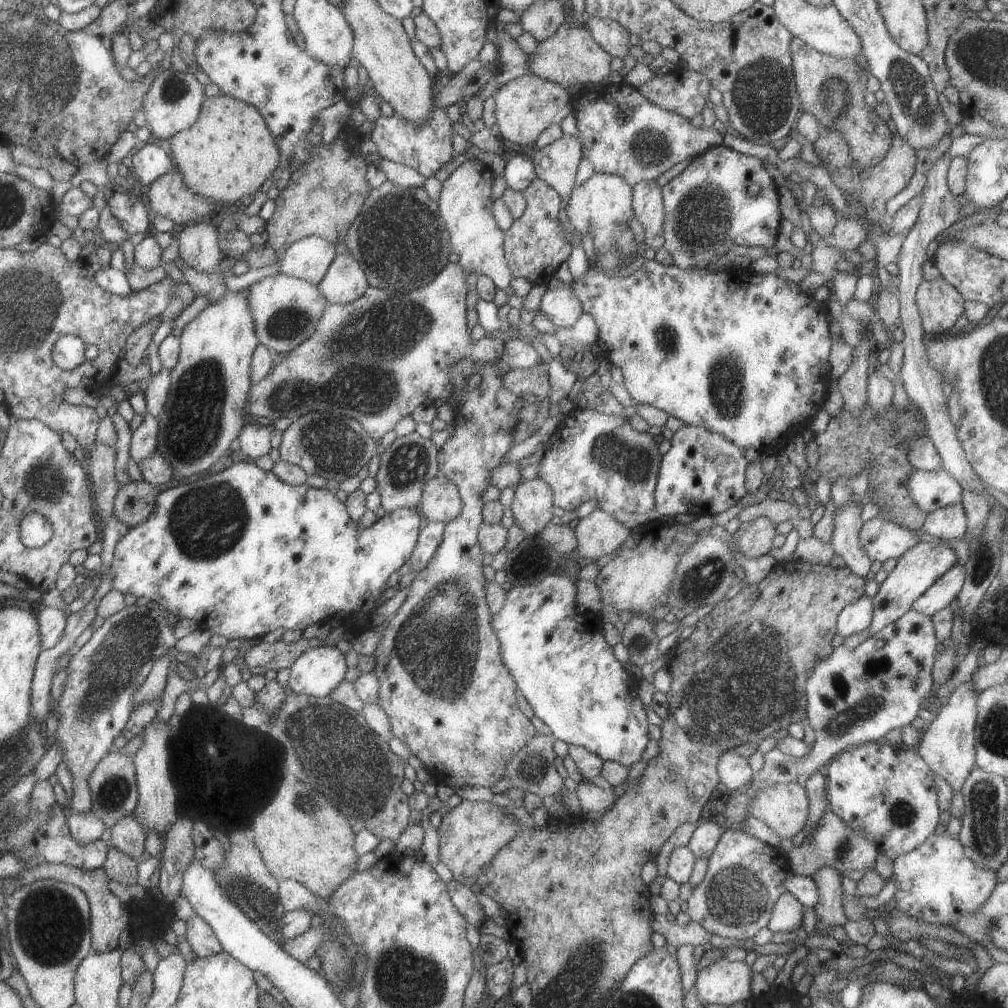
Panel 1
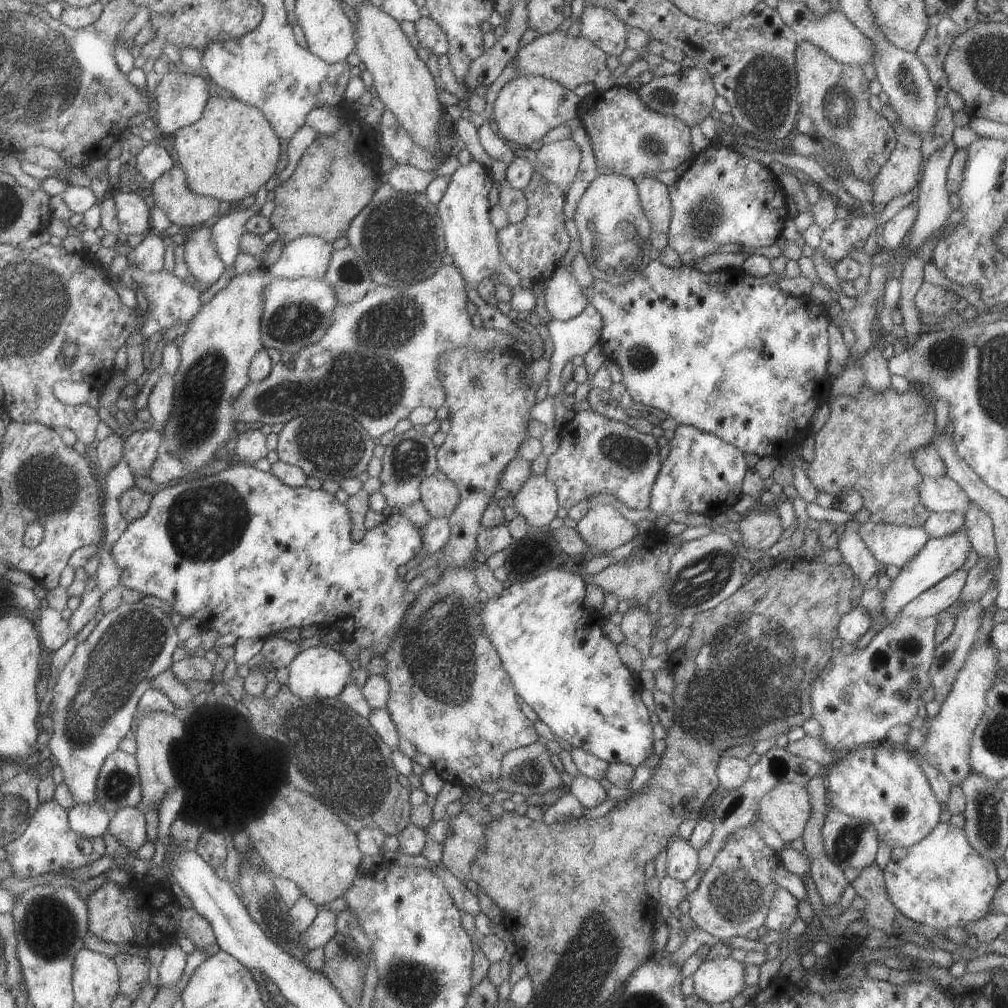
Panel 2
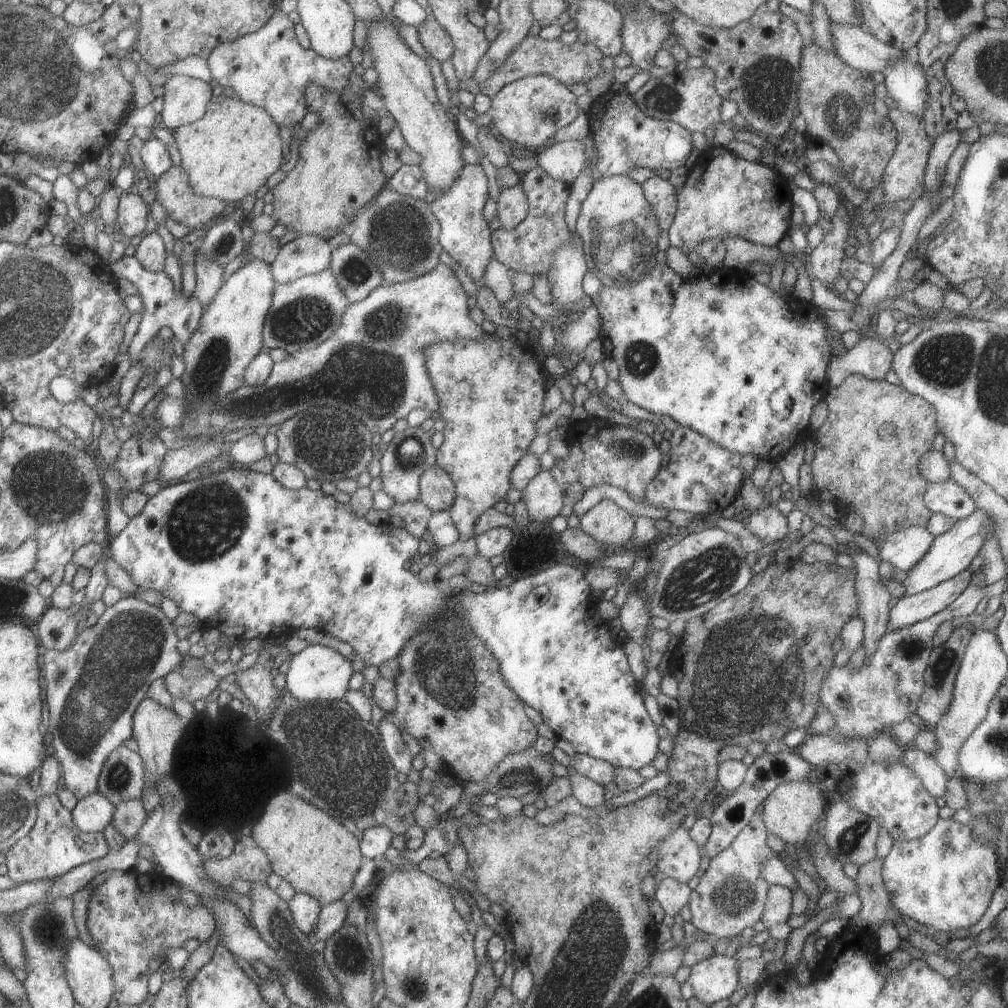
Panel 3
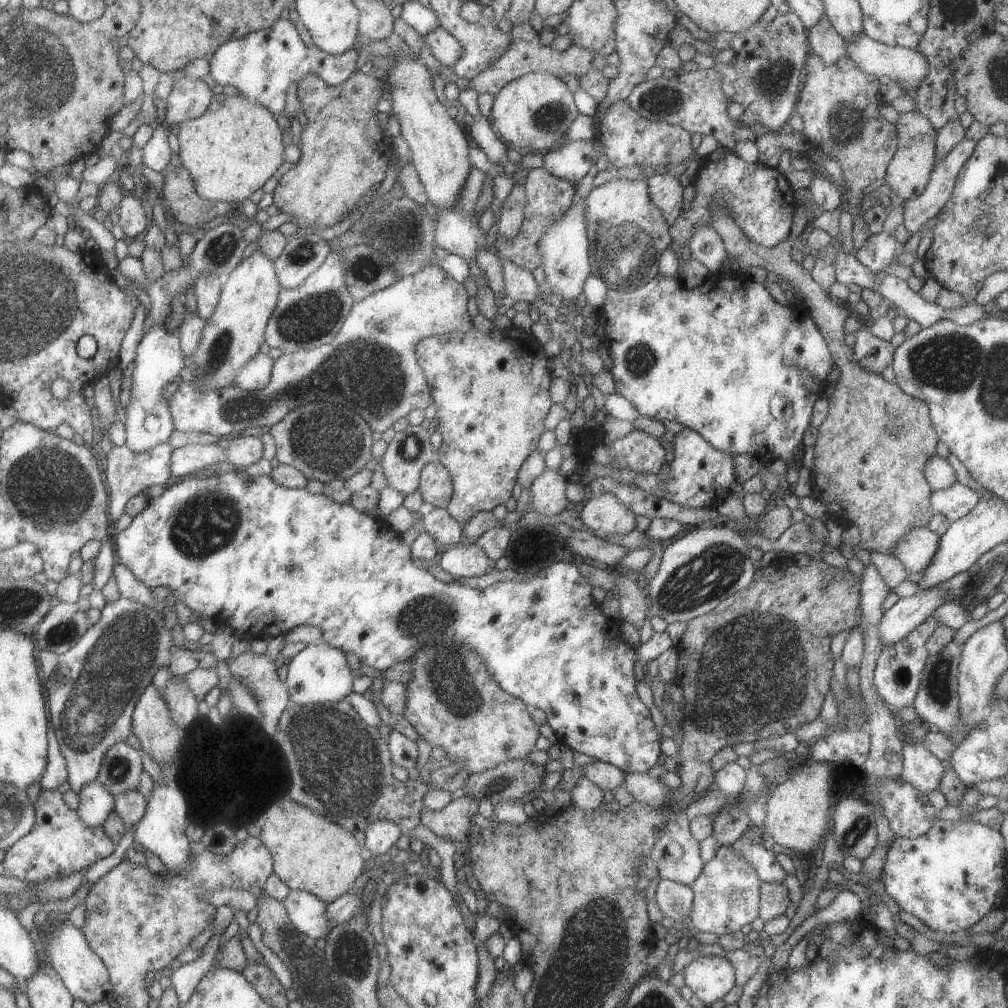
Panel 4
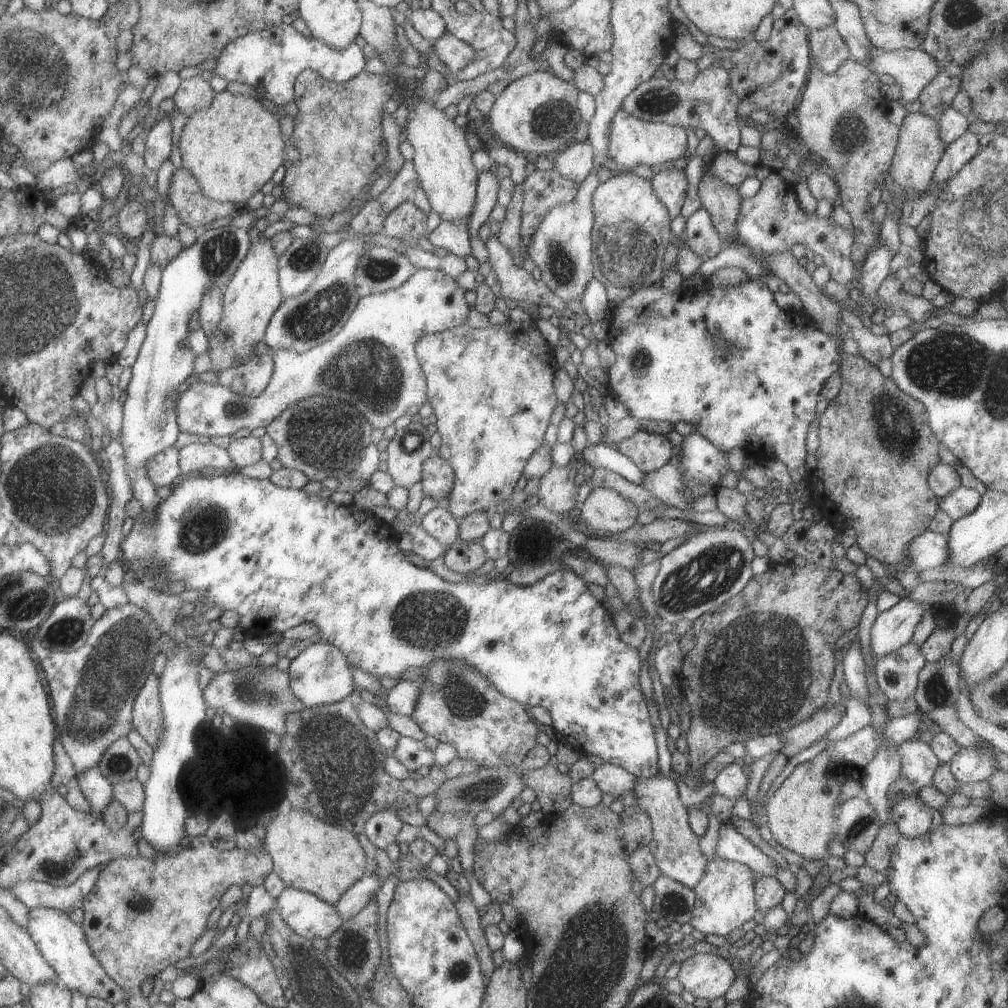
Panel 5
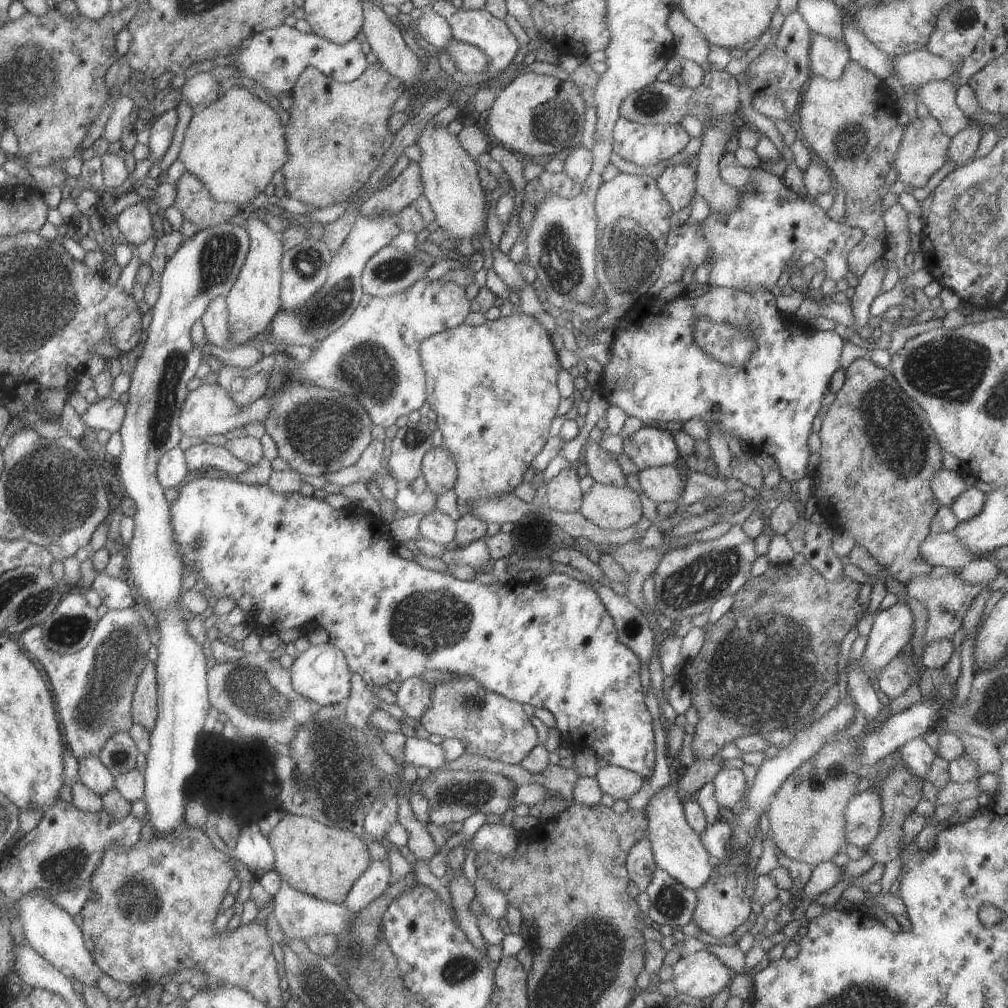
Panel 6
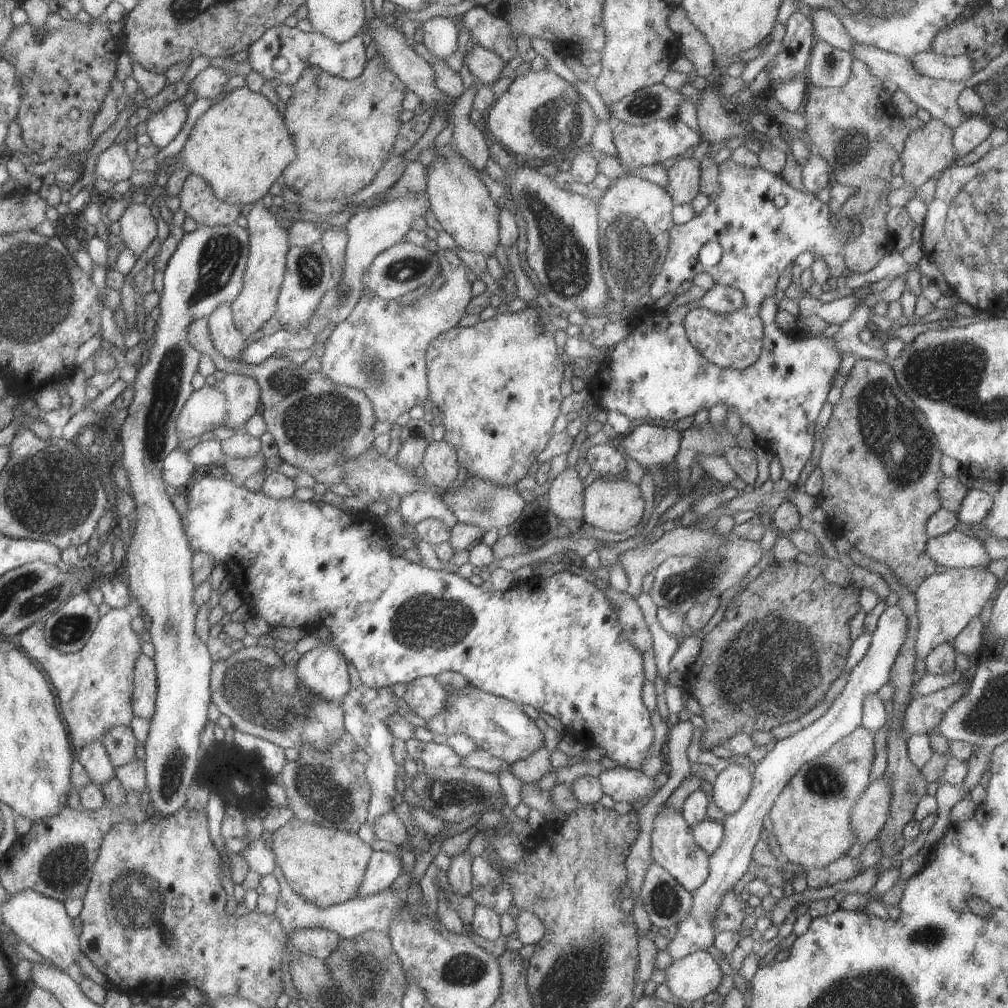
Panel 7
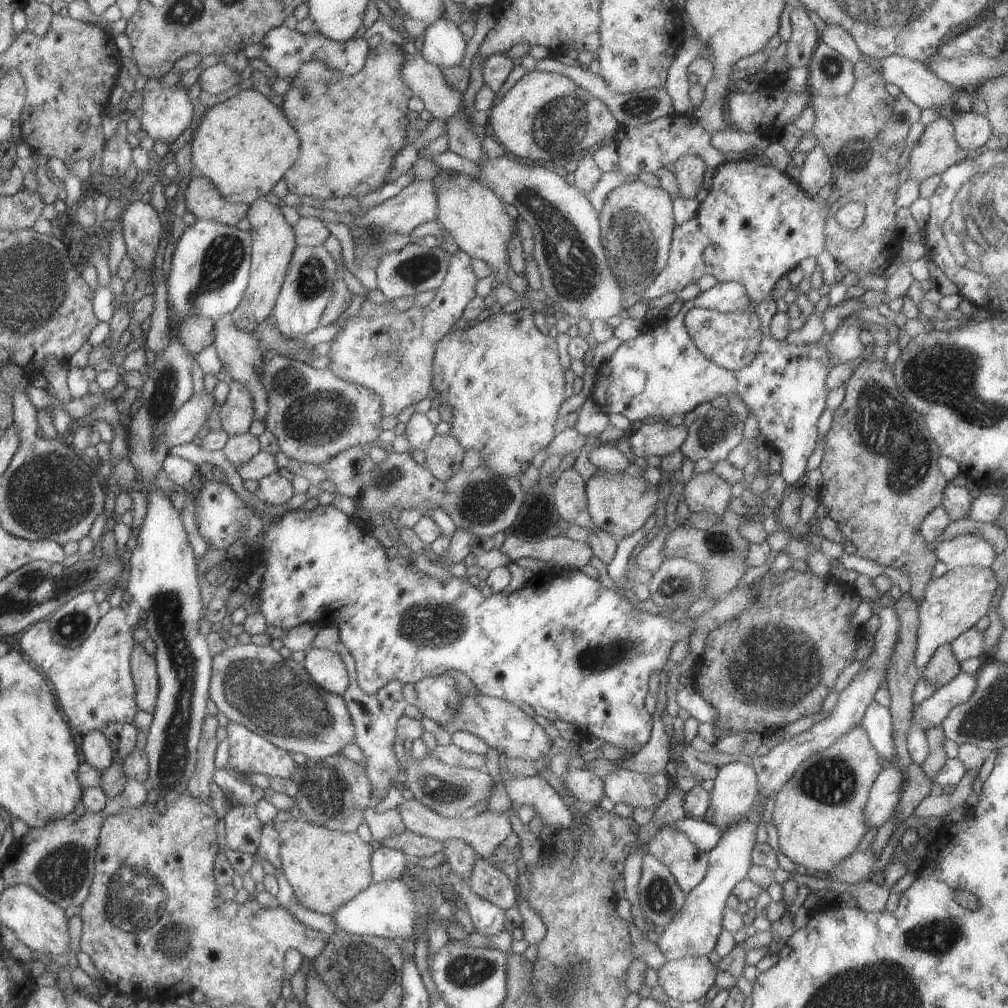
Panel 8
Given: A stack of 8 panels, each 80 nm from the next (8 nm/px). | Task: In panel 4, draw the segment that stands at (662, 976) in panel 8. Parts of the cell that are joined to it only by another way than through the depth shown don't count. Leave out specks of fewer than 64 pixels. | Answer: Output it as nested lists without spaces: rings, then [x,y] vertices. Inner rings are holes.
[[[697,956],[682,971],[685,986],[706,1007],[734,986],[734,968],[721,956]]]

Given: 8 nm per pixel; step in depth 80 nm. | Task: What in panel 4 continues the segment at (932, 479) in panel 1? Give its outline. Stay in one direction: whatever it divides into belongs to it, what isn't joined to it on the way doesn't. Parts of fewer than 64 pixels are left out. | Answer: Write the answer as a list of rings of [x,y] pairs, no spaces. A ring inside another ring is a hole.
[[[959,482],[949,488],[932,491],[929,496],[929,503],[935,513],[943,514],[950,522],[966,516],[979,500],[977,492],[962,486]]]

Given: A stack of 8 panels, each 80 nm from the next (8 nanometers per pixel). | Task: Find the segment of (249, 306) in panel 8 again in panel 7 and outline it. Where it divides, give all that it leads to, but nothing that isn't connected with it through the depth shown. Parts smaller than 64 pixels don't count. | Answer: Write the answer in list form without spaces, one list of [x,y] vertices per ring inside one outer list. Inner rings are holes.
[[[254,202],[245,209],[249,250],[246,267],[242,276],[242,287],[229,306],[235,328],[246,337],[259,330],[266,320],[277,314],[277,297],[285,274],[286,252],[290,247],[286,230],[276,222],[276,216],[267,211],[260,202]]]

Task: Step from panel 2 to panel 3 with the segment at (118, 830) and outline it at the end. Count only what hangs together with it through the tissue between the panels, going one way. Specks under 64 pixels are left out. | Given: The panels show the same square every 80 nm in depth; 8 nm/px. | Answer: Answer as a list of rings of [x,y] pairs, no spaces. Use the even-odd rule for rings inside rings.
[[[131,798],[130,800],[121,800],[114,807],[110,824],[113,824],[113,828],[117,832],[121,832],[123,838],[129,841],[137,836],[145,818],[147,818],[147,812],[145,812],[141,800]]]

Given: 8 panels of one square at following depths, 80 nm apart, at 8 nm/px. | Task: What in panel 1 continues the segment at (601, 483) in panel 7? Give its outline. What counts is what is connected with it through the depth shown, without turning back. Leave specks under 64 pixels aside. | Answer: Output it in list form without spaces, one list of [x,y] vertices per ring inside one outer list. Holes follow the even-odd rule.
[[[595,509],[579,520],[576,534],[577,554],[584,562],[593,562],[622,544],[629,529],[619,524],[613,515]]]

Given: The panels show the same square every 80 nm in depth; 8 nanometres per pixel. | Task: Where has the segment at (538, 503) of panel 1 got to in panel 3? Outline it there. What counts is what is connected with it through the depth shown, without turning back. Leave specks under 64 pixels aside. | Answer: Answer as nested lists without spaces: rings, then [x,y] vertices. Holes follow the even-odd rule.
[[[540,471],[533,476],[521,491],[520,498],[525,504],[528,517],[535,521],[535,525],[548,523],[558,516],[561,507],[567,501],[550,471]]]

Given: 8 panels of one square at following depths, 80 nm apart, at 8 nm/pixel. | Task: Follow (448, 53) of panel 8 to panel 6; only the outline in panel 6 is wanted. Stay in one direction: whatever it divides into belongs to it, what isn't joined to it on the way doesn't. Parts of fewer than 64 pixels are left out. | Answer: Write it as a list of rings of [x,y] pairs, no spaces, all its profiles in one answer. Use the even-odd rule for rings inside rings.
[[[430,8],[422,10],[421,16],[416,19],[416,28],[422,38],[433,47],[432,51],[436,55],[441,53],[452,38],[452,30],[447,21]]]

